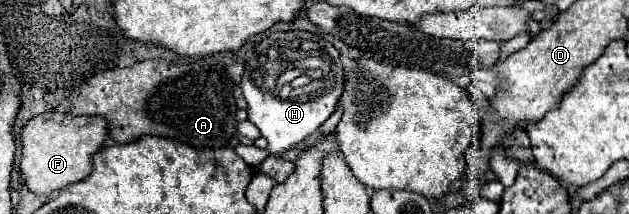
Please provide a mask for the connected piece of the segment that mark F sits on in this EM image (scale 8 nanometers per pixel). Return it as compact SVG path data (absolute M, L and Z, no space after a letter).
M46 111L26 123L22 129L22 159L20 171L28 189L40 197L82 181L90 175L92 155L104 149L110 127L100 115L70 115L68 111Z

